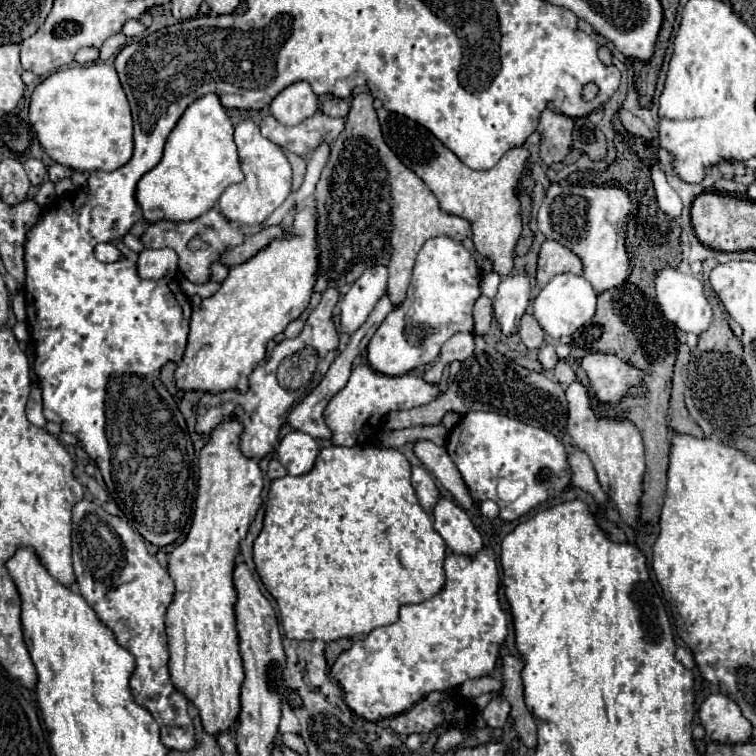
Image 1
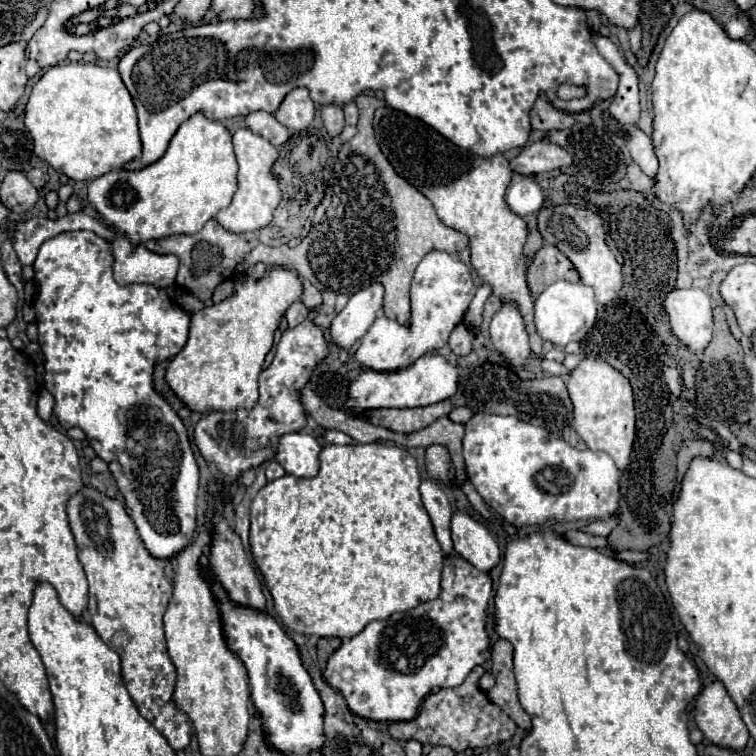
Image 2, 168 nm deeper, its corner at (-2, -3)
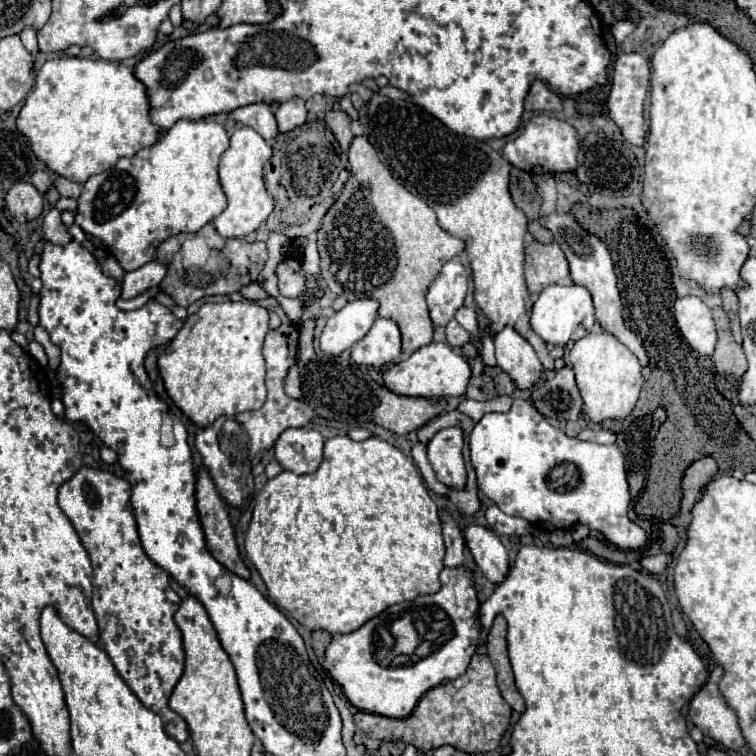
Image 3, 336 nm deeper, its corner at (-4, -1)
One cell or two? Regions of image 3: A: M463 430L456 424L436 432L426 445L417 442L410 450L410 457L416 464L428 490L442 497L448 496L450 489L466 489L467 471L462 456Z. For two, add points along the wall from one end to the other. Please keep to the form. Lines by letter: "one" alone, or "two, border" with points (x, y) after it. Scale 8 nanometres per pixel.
A: two, border (426, 444), (427, 459), (436, 478), (449, 489)

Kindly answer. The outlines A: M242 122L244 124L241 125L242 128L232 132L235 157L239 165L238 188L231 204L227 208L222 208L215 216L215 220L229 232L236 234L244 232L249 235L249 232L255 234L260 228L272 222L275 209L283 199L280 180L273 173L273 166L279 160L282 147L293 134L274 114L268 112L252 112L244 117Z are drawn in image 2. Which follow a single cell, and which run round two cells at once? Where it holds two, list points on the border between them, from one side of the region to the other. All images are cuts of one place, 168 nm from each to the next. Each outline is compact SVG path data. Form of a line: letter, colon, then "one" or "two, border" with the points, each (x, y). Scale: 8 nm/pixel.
A: two, border (243, 125), (268, 139), (280, 150)

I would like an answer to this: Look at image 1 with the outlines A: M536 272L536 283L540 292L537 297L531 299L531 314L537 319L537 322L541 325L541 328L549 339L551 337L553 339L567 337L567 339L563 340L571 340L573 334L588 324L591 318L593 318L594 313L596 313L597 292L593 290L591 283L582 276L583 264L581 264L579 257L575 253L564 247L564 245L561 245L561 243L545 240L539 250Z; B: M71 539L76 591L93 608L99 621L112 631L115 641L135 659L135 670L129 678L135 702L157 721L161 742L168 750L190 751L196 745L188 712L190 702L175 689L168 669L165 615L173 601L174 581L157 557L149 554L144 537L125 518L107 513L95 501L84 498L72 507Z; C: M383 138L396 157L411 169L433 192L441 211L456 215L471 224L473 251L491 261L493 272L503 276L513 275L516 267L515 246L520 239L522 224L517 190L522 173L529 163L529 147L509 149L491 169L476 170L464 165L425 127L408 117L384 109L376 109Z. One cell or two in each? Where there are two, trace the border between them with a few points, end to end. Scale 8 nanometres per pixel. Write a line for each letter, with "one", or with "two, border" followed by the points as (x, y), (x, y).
A: two, border (581, 275), (572, 272), (556, 274), (539, 288)
B: one
C: one

